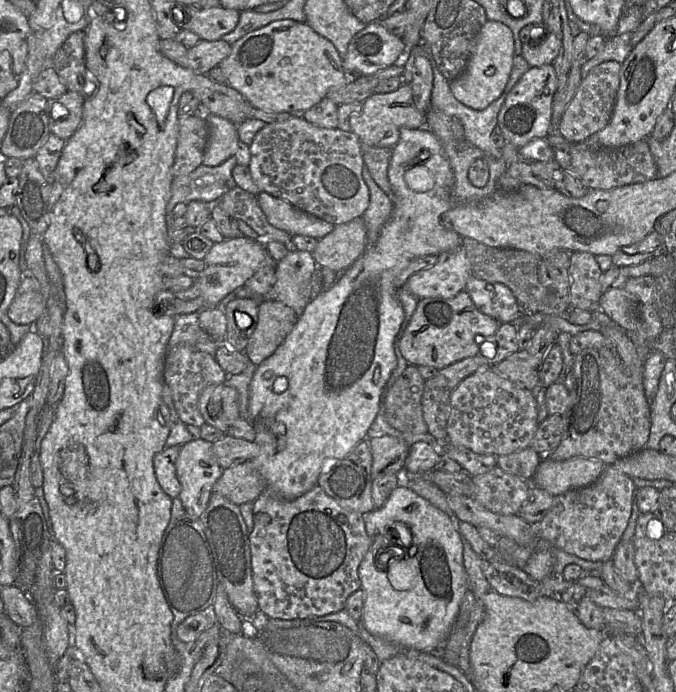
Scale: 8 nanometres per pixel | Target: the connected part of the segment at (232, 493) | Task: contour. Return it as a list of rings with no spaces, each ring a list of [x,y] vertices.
[[[254,460],[224,469],[213,486],[213,492],[238,506],[254,502],[265,489],[265,480]]]

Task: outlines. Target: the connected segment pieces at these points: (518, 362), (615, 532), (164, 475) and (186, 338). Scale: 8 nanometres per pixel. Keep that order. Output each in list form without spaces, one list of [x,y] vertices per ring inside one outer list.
[[[518,350],[492,366],[494,372],[517,386],[532,390],[540,383],[539,369],[533,366],[528,351]]]
[[[607,465],[590,485],[555,496],[545,517],[539,523],[530,524],[536,526],[542,544],[550,544],[584,560],[603,563],[612,559],[627,528],[636,490],[632,478]]]
[[[170,446],[157,453],[154,457],[154,471],[162,490],[172,499],[178,498],[181,490],[176,474],[176,461],[181,446]]]
[[[199,312],[176,316],[168,342],[168,350],[178,344],[187,344],[214,356],[219,343],[214,341],[199,324]]]

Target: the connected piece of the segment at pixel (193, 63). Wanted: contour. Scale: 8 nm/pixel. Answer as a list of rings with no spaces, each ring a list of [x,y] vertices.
[[[223,39],[216,41],[201,40],[190,48],[185,58],[185,67],[198,74],[208,74],[226,59],[232,51],[232,46]]]

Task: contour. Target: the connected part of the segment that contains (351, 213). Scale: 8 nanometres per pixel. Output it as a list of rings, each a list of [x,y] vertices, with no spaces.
[[[294,115],[282,122],[269,123],[256,133],[249,146],[249,168],[261,191],[336,226],[361,217],[369,206],[369,189],[362,177],[364,162],[361,145],[352,131],[321,128],[307,122],[303,116]]]

